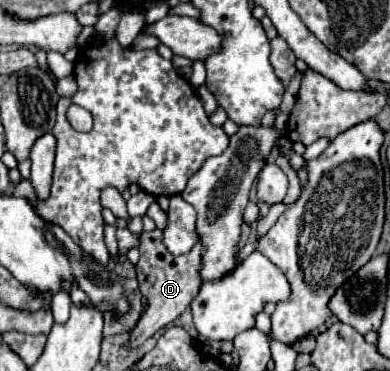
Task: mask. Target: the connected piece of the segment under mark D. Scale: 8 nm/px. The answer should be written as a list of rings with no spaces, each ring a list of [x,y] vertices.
[[[160,229],[142,233],[140,261],[136,265],[136,279],[140,283],[142,295],[148,301],[148,307],[146,307],[144,315],[138,319],[136,327],[132,329],[132,337],[130,337],[132,347],[140,347],[148,337],[152,337],[156,331],[160,331],[168,323],[172,323],[178,315],[184,313],[184,309],[198,295],[198,291],[202,287],[202,279],[200,279],[202,253],[204,253],[204,245],[202,245],[202,241],[198,241],[188,255],[176,257],[176,255],[170,255],[170,251],[166,251]]]

